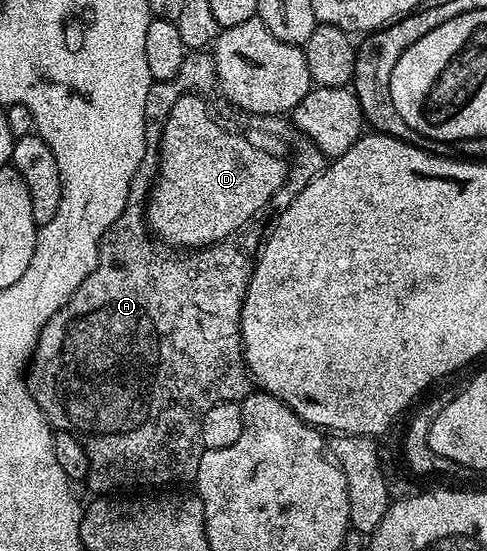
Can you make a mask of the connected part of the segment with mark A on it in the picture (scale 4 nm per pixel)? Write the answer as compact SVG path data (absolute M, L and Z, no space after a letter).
M129 191L129 198L123 213L116 218L109 226L109 230L103 235L103 240L99 243L99 261L95 269L85 278L85 282L81 282L81 286L77 286L77 290L69 298L69 302L65 302L65 306L61 306L57 310L57 314L53 314L53 318L49 318L45 322L45 326L39 329L39 340L35 344L35 350L29 357L29 387L31 396L37 402L37 406L45 414L45 418L51 424L52 429L60 432L68 432L73 434L73 438L77 438L81 442L81 446L85 446L85 454L89 458L89 470L85 481L86 487L89 486L95 491L95 494L111 494L114 488L131 488L127 490L139 490L142 484L183 484L194 481L197 474L197 466L199 458L203 455L205 449L201 442L201 422L205 418L205 414L209 414L209 410L213 410L213 406L217 406L217 402L233 402L234 400L243 401L243 399L251 395L253 391L253 381L247 371L246 364L243 363L243 346L239 339L239 315L243 309L243 299L247 293L247 287L251 281L251 273L255 267L257 248L254 248L247 240L232 239L230 242L222 242L211 244L202 250L192 251L190 254L183 254L180 260L172 262L168 268L159 268L159 252L151 245L152 237L149 235L148 229L145 227L145 219L139 212L139 200L135 200L135 192Z

